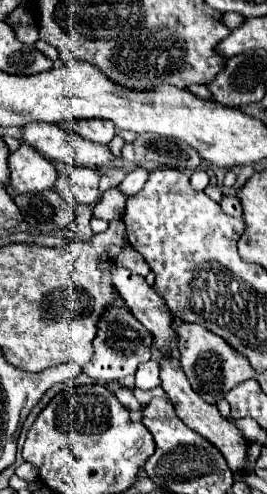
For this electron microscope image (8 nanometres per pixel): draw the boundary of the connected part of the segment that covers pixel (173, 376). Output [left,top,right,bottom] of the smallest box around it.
[160,360,248,476]

